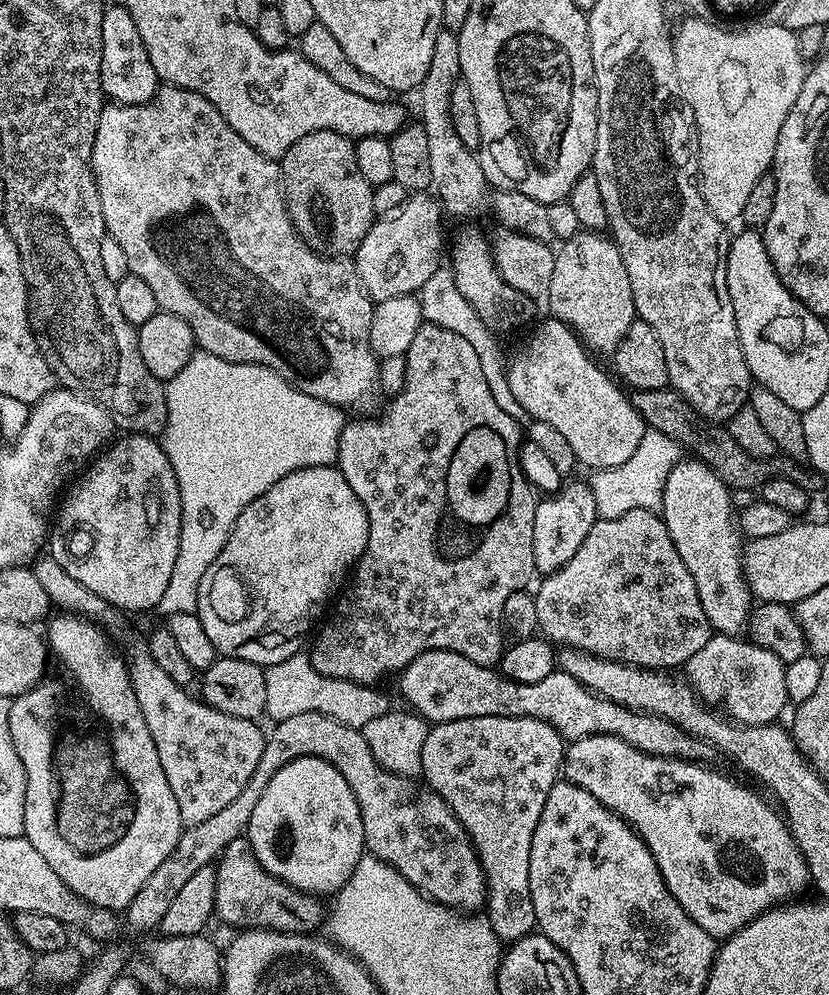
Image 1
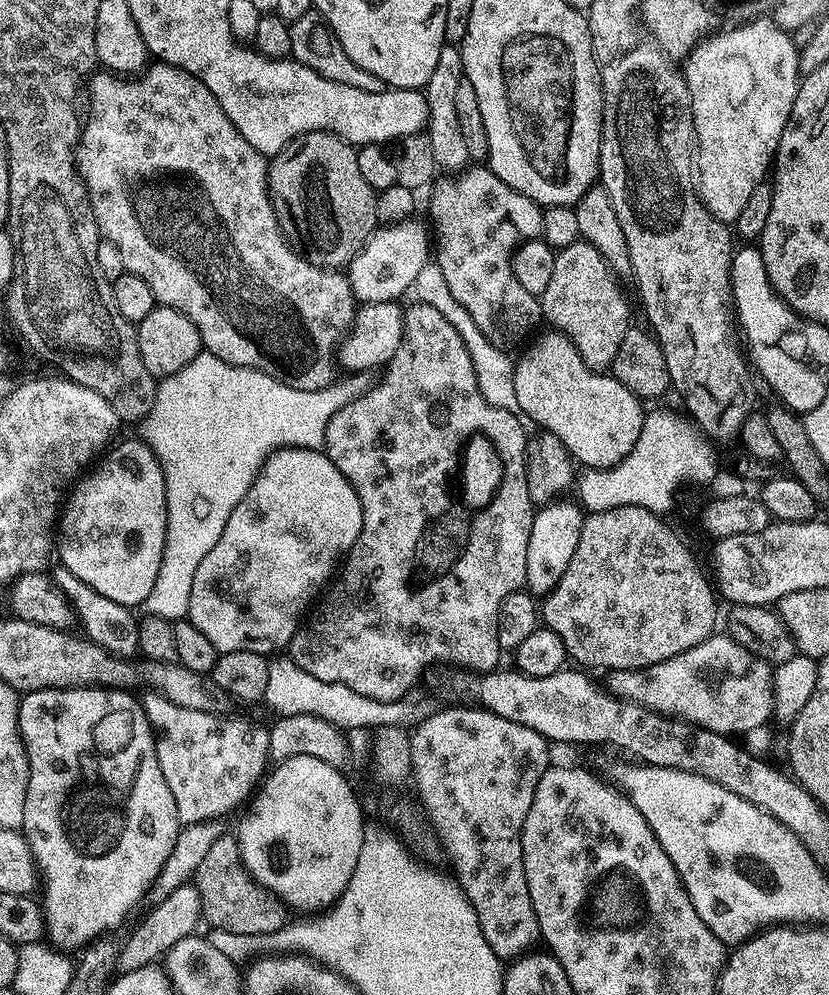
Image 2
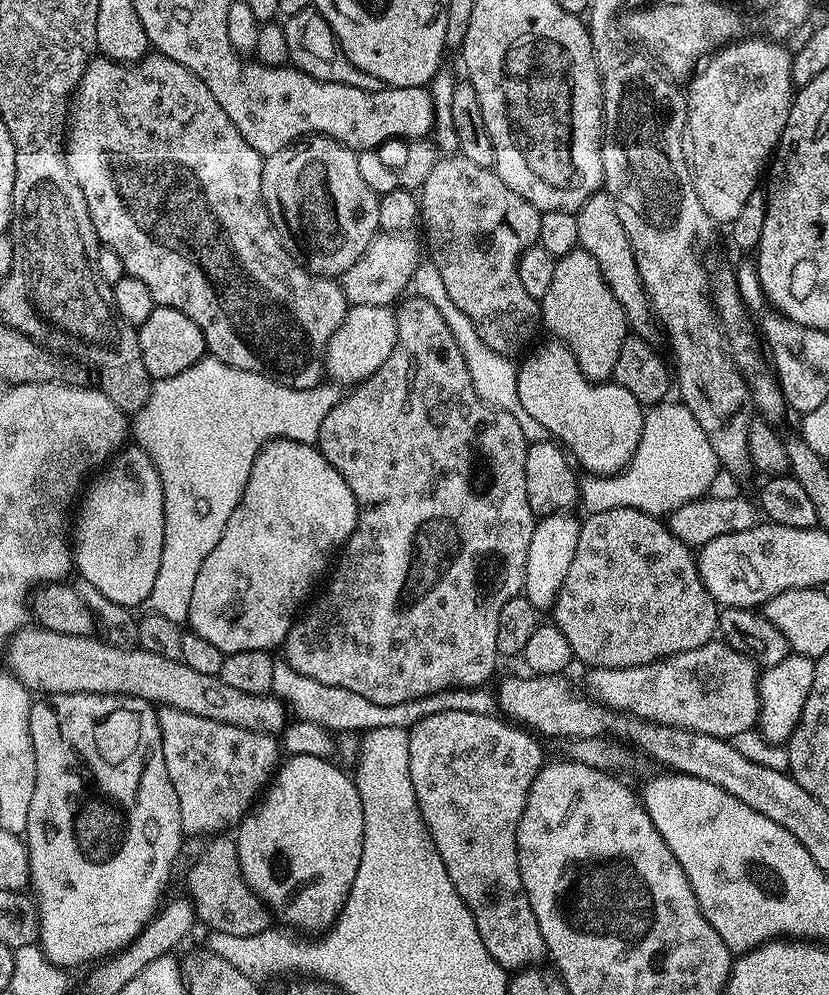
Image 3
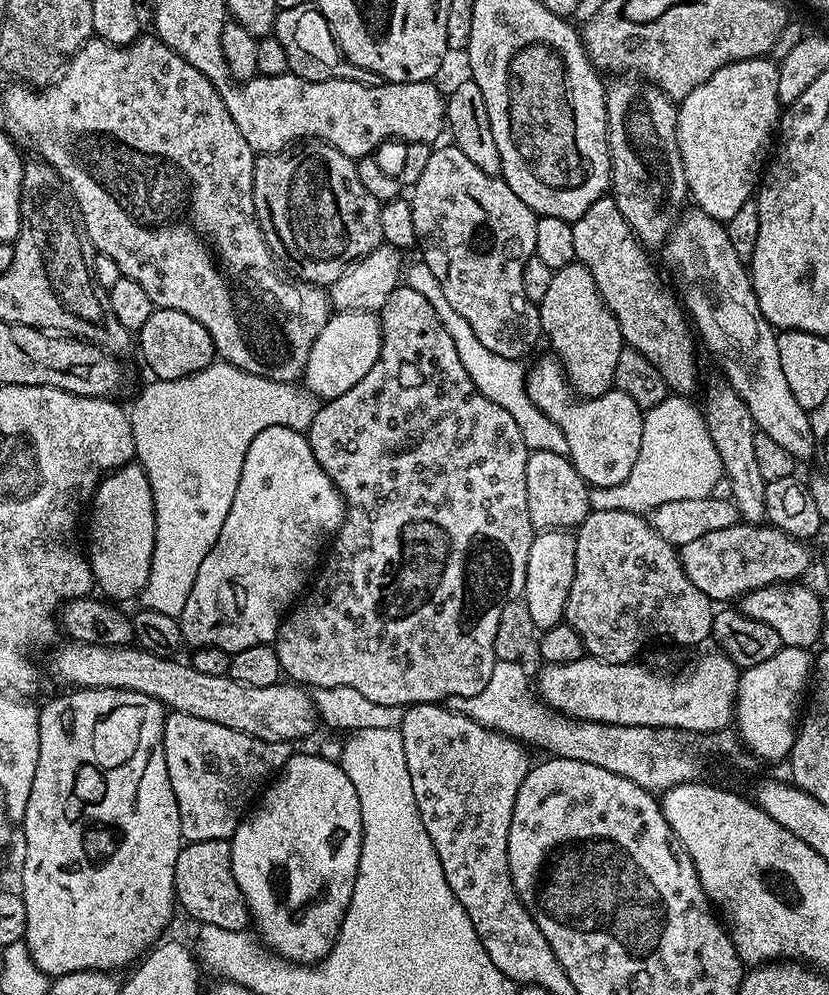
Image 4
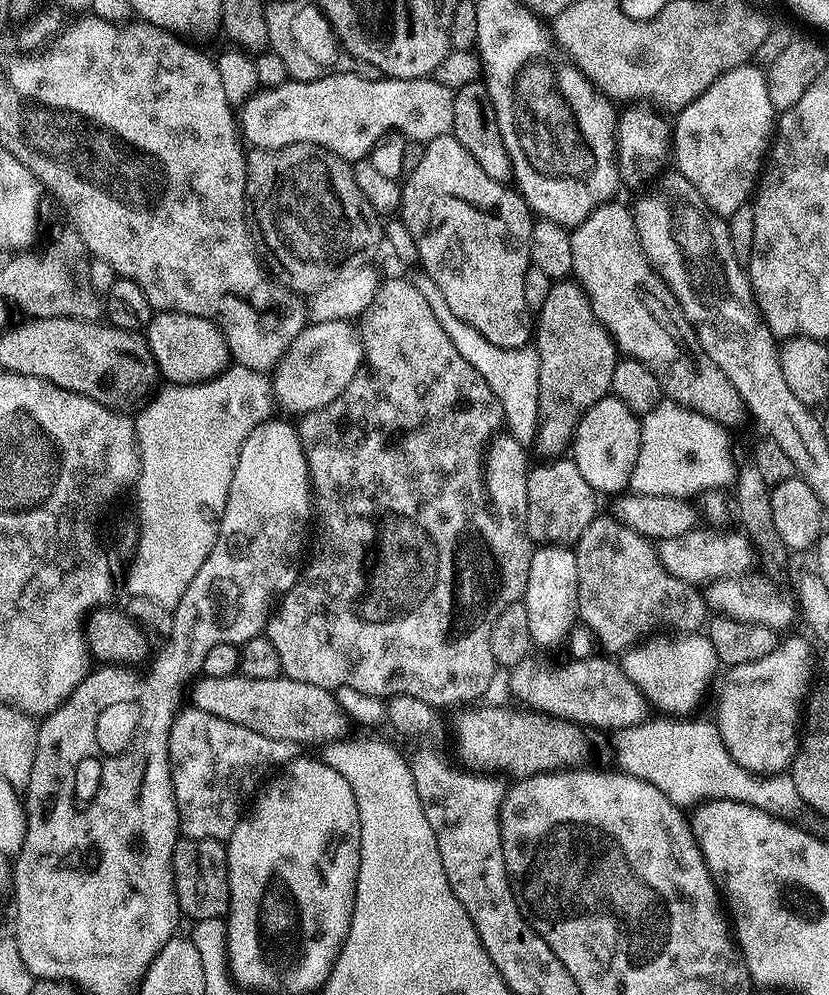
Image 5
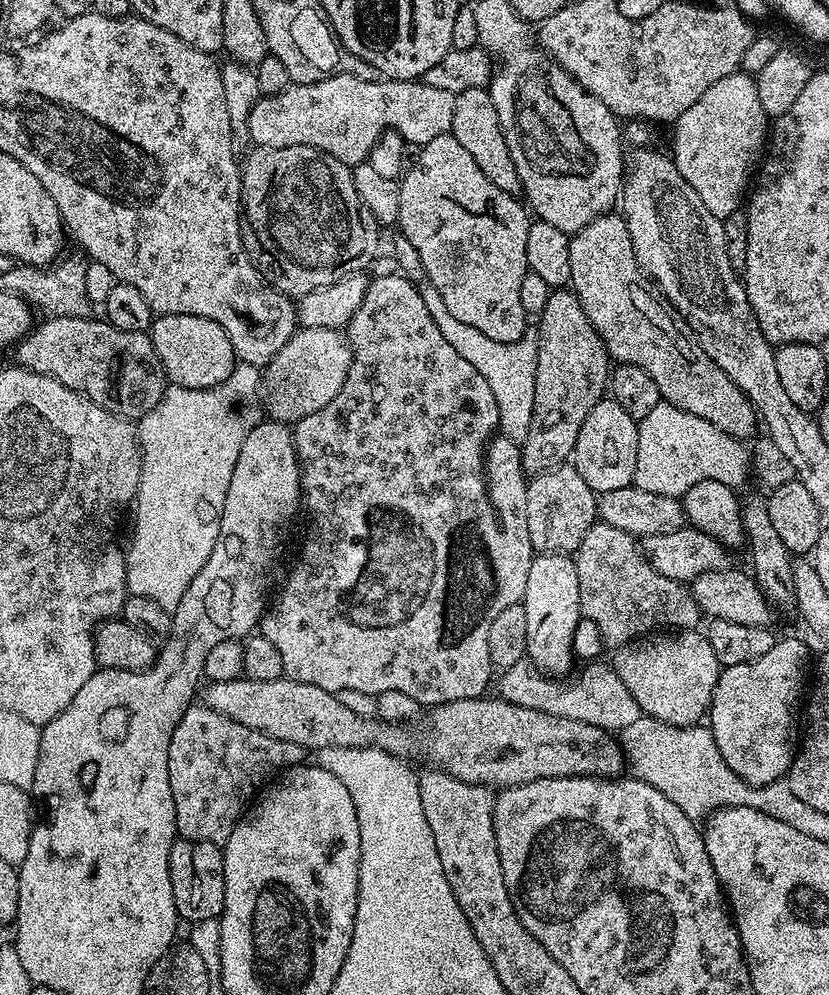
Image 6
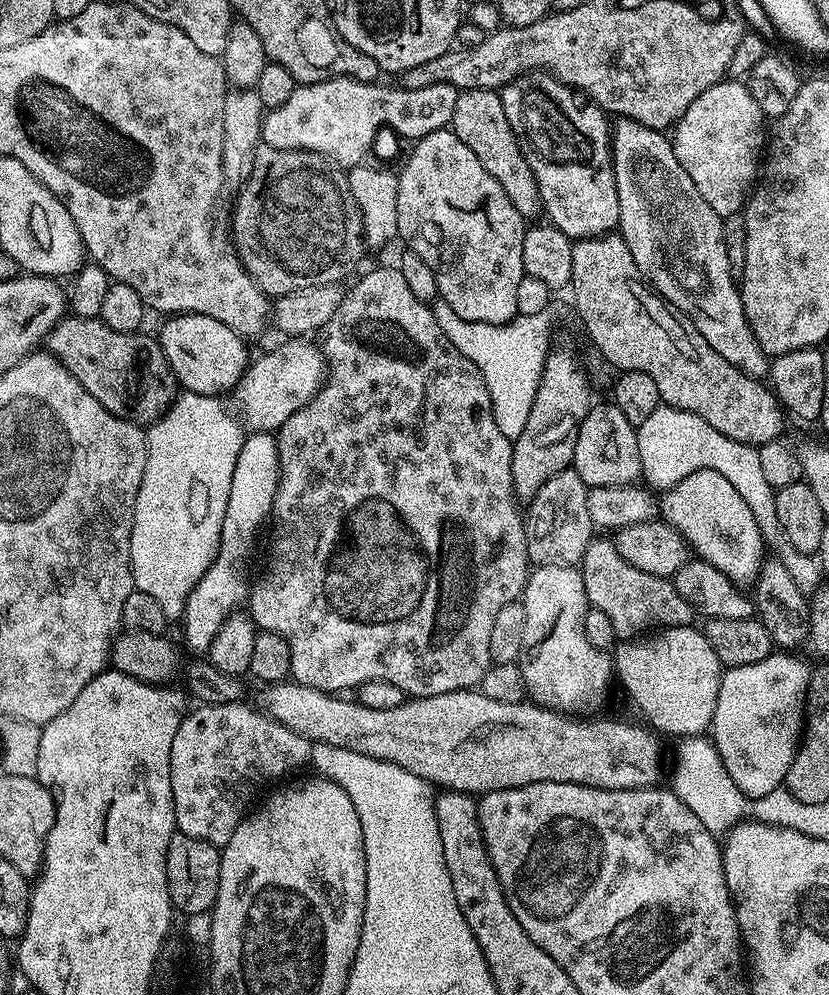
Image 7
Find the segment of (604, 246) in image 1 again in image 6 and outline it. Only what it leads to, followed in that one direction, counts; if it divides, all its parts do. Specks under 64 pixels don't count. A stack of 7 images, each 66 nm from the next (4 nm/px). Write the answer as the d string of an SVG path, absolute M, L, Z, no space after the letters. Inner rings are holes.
M567 287L552 291L538 324L540 333L534 336L534 410L528 437L520 448L520 461L529 477L557 468L571 457L586 414L590 414L599 400L605 399L610 388L610 357L604 340L594 330L575 292Z

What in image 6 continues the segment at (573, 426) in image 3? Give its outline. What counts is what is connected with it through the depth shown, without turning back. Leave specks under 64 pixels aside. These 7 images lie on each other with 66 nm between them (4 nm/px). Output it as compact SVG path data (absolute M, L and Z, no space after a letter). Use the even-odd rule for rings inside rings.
M599 400L590 414L586 414L582 430L578 430L578 442L571 459L578 474L586 478L586 486L590 486L597 494L631 485L638 462L637 421L632 420L630 414L626 414L626 410L622 410L616 400Z

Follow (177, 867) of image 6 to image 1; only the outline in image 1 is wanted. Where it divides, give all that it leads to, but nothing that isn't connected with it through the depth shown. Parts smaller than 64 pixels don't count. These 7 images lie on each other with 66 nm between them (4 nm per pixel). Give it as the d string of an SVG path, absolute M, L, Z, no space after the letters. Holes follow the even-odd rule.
M247 835L234 838L224 852L215 861L216 885L214 886L214 916L224 924L233 924L236 930L267 930L270 932L299 932L301 934L313 933L316 923L323 921L326 916L325 905L320 905L319 895L303 892L297 888L291 888L279 876L272 876L261 866L254 850L250 846Z

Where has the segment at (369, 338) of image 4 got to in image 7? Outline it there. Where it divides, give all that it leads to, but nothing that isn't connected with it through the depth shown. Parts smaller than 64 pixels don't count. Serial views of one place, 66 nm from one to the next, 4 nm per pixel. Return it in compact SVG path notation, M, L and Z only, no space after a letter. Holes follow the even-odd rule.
M288 338L273 352L249 363L238 385L238 393L246 412L242 418L252 432L275 433L302 406L311 403L326 384L326 356L308 338Z

